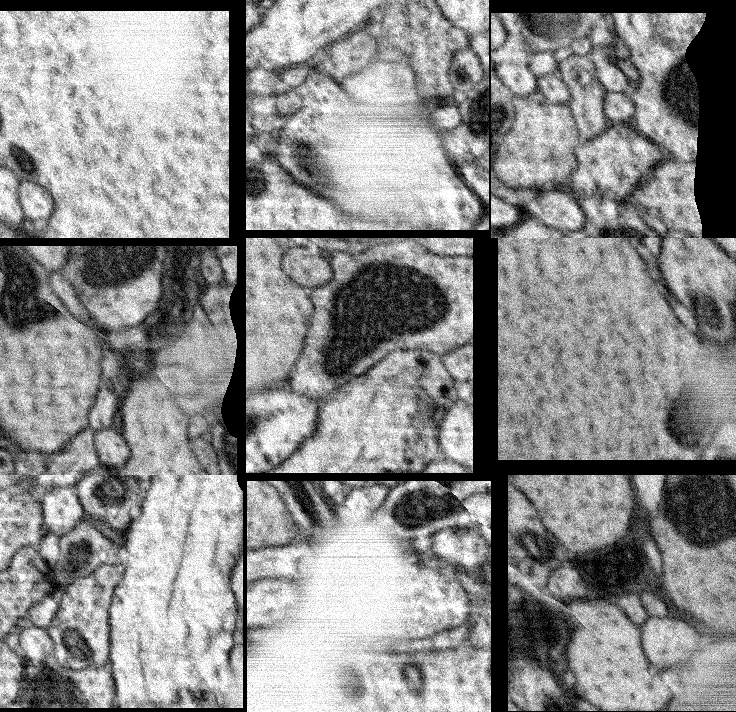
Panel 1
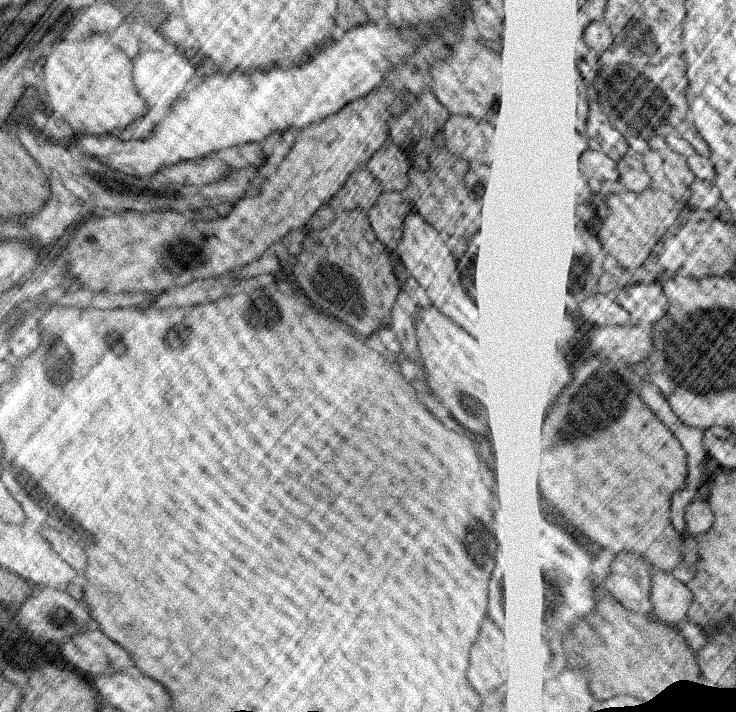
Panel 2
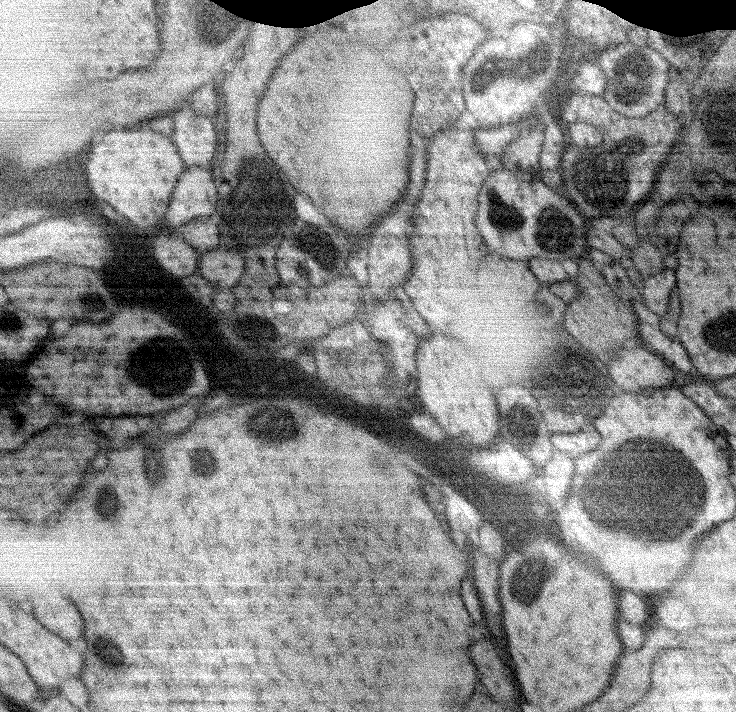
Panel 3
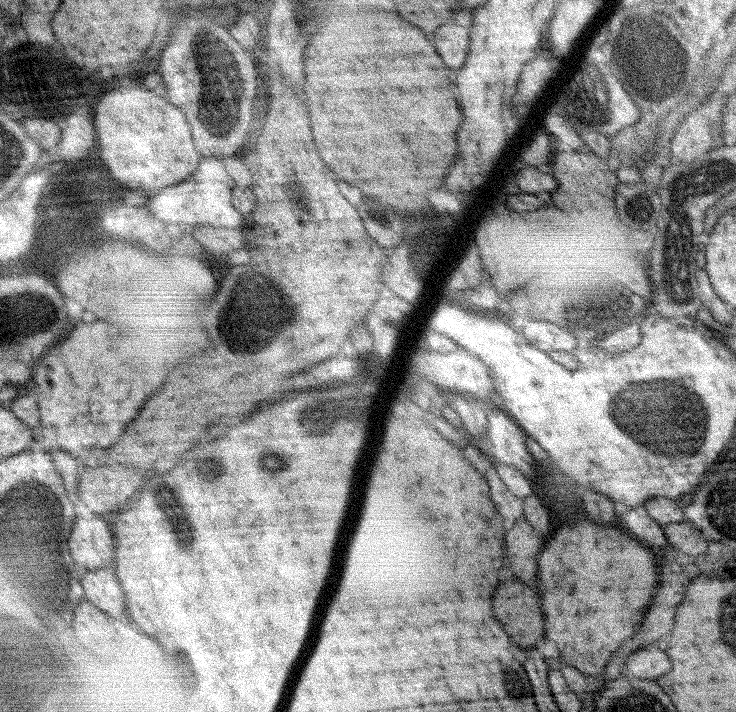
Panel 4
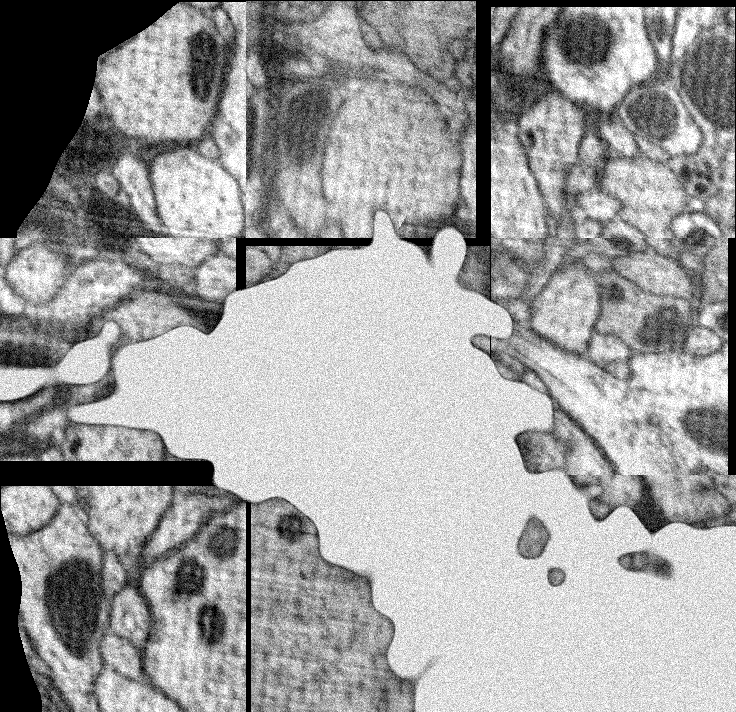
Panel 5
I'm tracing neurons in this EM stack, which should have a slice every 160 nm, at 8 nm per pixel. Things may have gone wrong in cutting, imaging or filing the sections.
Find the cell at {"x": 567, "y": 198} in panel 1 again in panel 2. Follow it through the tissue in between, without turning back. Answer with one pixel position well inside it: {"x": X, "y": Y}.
{"x": 645, "y": 302}

